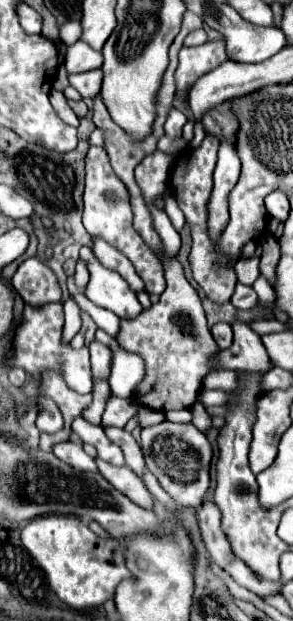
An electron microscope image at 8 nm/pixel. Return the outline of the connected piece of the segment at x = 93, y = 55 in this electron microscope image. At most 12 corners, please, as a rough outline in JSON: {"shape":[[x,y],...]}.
{"shape":[[83,40],[65,50],[69,74],[101,68],[101,52]]}

